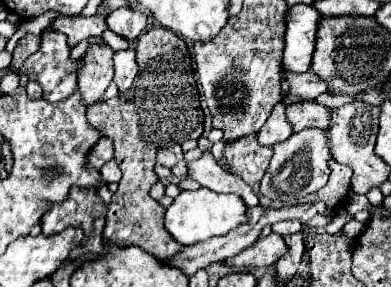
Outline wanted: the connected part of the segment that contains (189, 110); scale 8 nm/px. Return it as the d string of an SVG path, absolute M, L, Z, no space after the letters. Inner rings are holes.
M154 27L138 37L138 75L132 87L108 101L94 103L86 115L94 129L114 141L114 159L122 169L118 191L108 205L104 239L118 245L138 245L152 253L158 261L168 263L182 245L176 243L164 229L164 209L150 197L150 187L158 183L154 173L154 159L160 149L180 145L186 139L200 139L204 131L204 113L200 107L198 83L186 43L170 33L170 29Z

